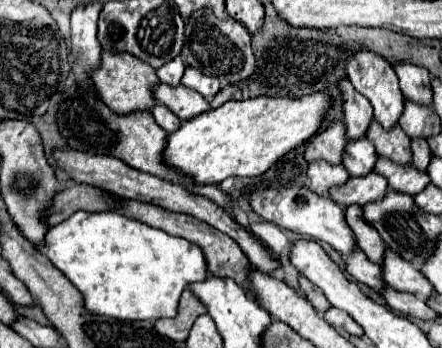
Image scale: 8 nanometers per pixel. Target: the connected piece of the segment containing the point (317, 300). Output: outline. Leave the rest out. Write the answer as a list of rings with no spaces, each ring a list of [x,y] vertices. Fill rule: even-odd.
[[[304,276],[298,278],[298,284],[300,284],[300,290],[302,290],[302,294],[306,296],[306,300],[308,300],[318,312],[324,312],[326,308],[330,308],[330,302],[328,302],[326,296],[322,294],[322,290],[318,290],[316,286],[312,286]]]

